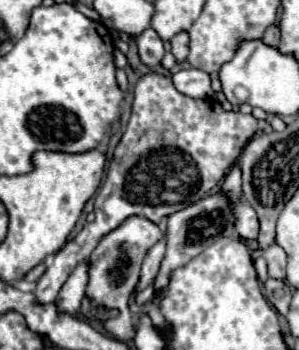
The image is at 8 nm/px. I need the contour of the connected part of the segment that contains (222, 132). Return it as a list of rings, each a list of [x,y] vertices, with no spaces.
[[[147,74],[147,76],[143,76],[143,78],[137,82],[137,86],[135,86],[135,100],[133,100],[131,120],[129,120],[129,124],[127,124],[127,130],[125,130],[121,142],[119,142],[117,148],[115,148],[115,154],[113,154],[113,160],[111,160],[111,166],[109,166],[109,172],[107,172],[107,180],[105,180],[105,184],[101,186],[101,190],[99,190],[99,194],[97,194],[97,198],[95,198],[95,220],[93,220],[91,224],[85,224],[85,228],[83,228],[75,238],[71,238],[71,240],[53,256],[53,262],[47,266],[45,274],[37,280],[37,288],[35,288],[37,300],[39,300],[41,304],[53,302],[53,300],[57,298],[61,286],[65,284],[67,276],[69,276],[81,262],[87,260],[87,256],[95,250],[95,246],[99,244],[99,240],[101,240],[103,236],[107,236],[111,230],[119,228],[127,218],[131,218],[131,216],[143,216],[143,218],[147,218],[149,222],[159,224],[161,218],[167,218],[167,216],[171,216],[171,214],[175,214],[175,212],[187,208],[187,204],[193,204],[193,202],[199,202],[201,198],[205,198],[205,196],[229,174],[229,170],[233,168],[233,164],[235,164],[237,158],[241,156],[241,152],[243,152],[243,148],[247,146],[247,142],[257,134],[257,130],[259,130],[259,128],[257,128],[257,120],[255,120],[251,114],[241,114],[241,112],[235,112],[235,110],[225,112],[217,100],[195,100],[195,98],[189,98],[189,96],[181,94],[181,92],[173,86],[173,80],[167,78],[167,76],[159,76],[159,74]]]

